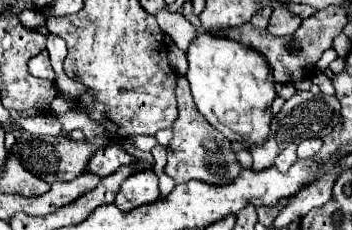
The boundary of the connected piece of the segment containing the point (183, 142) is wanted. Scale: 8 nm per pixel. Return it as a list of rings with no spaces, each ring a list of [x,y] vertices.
[[[185,77],[177,79],[177,109],[179,109],[179,115],[173,123],[173,139],[167,145],[165,173],[173,177],[175,183],[197,179],[211,185],[225,185],[235,181],[241,175],[243,167],[239,165],[231,149],[231,143],[217,129],[209,127],[209,123],[205,123],[205,117],[195,109],[189,83]]]

